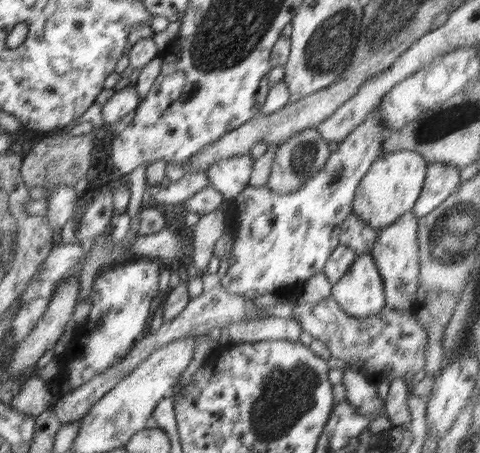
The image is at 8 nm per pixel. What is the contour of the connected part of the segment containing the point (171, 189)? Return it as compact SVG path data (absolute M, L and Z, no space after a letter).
M204 171L187 173L184 177L170 183L169 186L151 188L147 185L148 193L157 204L184 203L190 199L197 191L209 185L208 178Z

